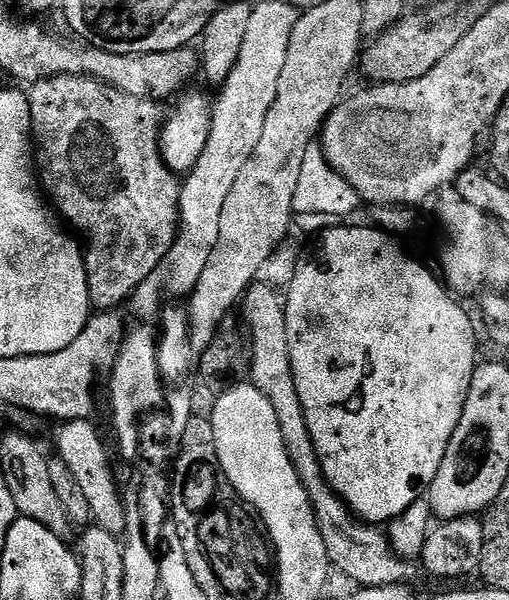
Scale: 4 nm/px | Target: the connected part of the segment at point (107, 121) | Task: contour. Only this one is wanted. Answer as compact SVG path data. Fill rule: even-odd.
M60 74L54 78L45 78L41 82L32 83L28 87L27 93L31 108L31 124L33 125L31 142L35 147L35 170L39 175L40 185L43 187L44 193L51 199L56 213L83 239L90 303L101 312L116 311L120 302L127 302L132 299L133 295L137 293L137 289L148 278L154 277L158 273L157 265L160 267L164 263L165 257L169 254L169 249L173 247L173 241L177 238L181 221L182 179L170 170L169 165L161 159L162 107L153 100L143 100L139 96L127 96L127 92L123 92L119 88L109 86L106 82L100 82L94 78L84 78L82 74Z

